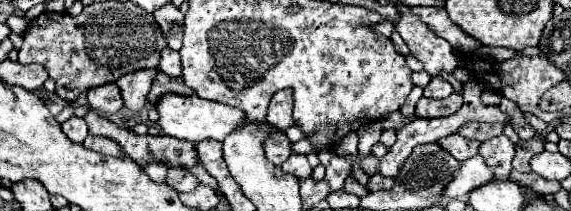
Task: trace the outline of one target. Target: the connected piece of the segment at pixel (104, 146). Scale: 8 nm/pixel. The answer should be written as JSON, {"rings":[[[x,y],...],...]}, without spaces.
{"rings":[[[88,135],[82,143],[84,147],[88,147],[90,151],[96,151],[96,153],[102,153],[102,155],[122,155],[120,153],[120,147],[112,141],[112,139],[106,139],[106,137],[94,137],[94,135]]]}

